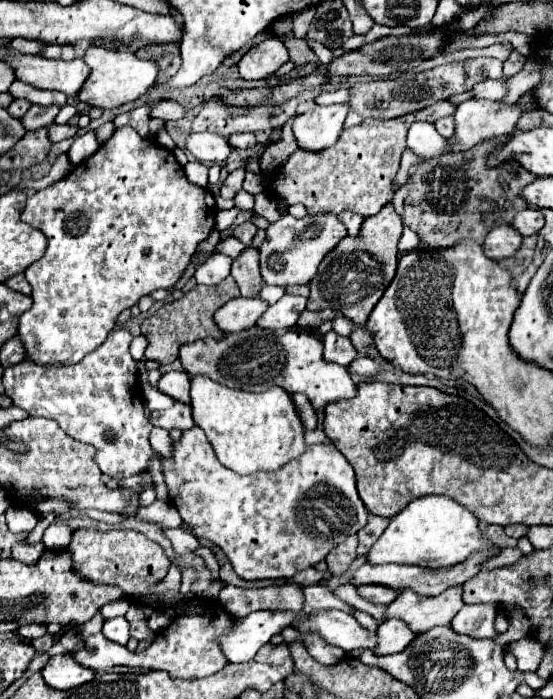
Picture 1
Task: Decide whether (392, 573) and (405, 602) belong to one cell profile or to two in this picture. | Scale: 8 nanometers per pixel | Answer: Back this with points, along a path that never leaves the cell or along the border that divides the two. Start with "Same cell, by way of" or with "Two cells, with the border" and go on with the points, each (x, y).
Two cells, with the border (400, 591), (411, 589), (421, 596), (438, 596), (441, 592), (445, 592), (447, 588), (462, 585)

